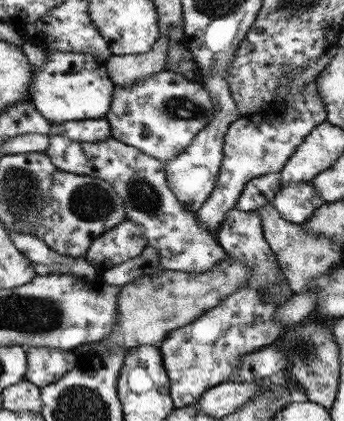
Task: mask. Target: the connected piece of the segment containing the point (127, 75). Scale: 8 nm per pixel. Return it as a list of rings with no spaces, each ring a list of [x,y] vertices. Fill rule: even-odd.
[[[163,33],[163,38],[149,53],[138,55],[114,55],[112,54],[105,62],[108,77],[114,87],[126,87],[134,85],[166,67],[167,47],[169,37]]]

